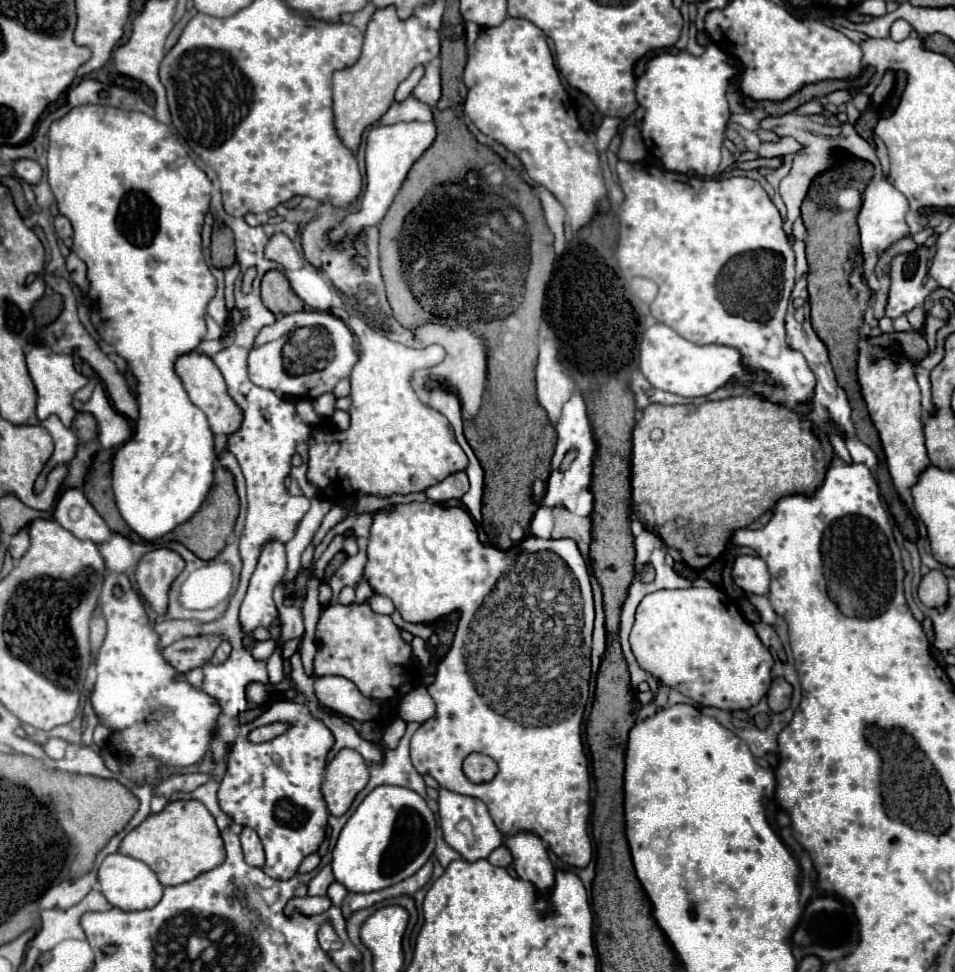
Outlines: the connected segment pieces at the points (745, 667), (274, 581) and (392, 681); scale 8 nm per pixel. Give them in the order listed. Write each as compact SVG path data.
M716 587L654 591L642 599L630 633L632 651L644 671L704 707L746 711L768 691L774 657L760 643L738 607Z
M272 541L262 549L256 571L248 585L248 593L240 607L240 623L246 633L252 633L256 627L268 627L274 621L274 617L278 617L272 593L276 585L282 581L284 571L284 545Z
M368 603L326 605L316 625L316 641L318 641L318 653L314 657L314 675L340 675L350 679L358 687L358 691L362 691L362 695L382 701L382 711L378 715L378 721L384 721L386 725L392 723L398 717L396 709L400 699L416 687L416 677L410 677L408 673L414 667L412 647L400 637L400 629L392 623L392 619L388 615L374 613Z

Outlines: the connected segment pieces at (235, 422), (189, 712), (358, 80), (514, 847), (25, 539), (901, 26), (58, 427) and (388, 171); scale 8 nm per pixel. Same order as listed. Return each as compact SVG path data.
M194 349L194 351L188 351L184 355L178 355L174 367L176 367L178 377L184 383L184 389L188 393L190 401L206 413L208 423L210 423L214 433L228 435L240 427L240 409L236 409L236 403L228 397L224 377L220 377L220 369L216 369L216 363L206 353L200 353Z
M108 571L100 601L108 633L96 659L98 677L92 689L92 705L100 721L112 727L110 749L114 753L116 745L124 749L122 771L130 771L138 783L152 783L158 779L160 765L186 767L198 763L210 749L210 731L220 713L218 703L190 683L176 681L176 671L162 659L142 599L126 575Z
M388 7L388 9L376 9L372 21L368 23L366 35L364 35L364 47L362 47L360 59L352 67L334 73L334 125L336 125L336 133L338 133L340 141L352 153L358 151L358 145L360 145L360 139L362 139L362 131L368 125L378 123L382 119L382 115L390 109L390 105L394 103L396 87L410 75L410 71L416 65L428 63L438 53L440 53L440 37L436 31L424 29L416 17L410 17L408 21L402 23L392 7Z
M518 833L514 837L506 837L504 843L512 851L518 877L534 885L536 897L548 899L556 881L556 873L540 837L536 837L534 833Z
M22 527L16 535L10 537L10 543L8 543L8 551L10 551L10 555L14 557L14 561L18 561L18 559L26 553L28 545L30 545L30 537L28 537L26 527Z
M896 21L896 23L892 25L890 37L892 37L894 41L902 41L902 39L906 39L906 37L910 35L910 31L912 31L912 27L910 27L906 21Z
M50 415L50 417L42 423L42 427L46 427L48 433L52 435L54 445L56 445L56 451L54 451L52 459L48 461L48 467L44 469L44 473L38 477L36 489L42 489L42 485L44 485L44 481L46 481L48 469L52 469L52 467L58 465L58 463L68 463L68 461L74 457L74 453L76 453L76 435L74 435L68 427L64 427L62 421L60 421L56 415Z
M394 123L394 125L376 125L368 133L366 143L366 191L360 203L360 211L348 215L340 227L336 227L330 237L332 241L340 243L346 237L352 237L352 233L360 231L366 225L378 225L388 207L392 205L402 181L406 179L412 163L430 147L436 138L434 123Z

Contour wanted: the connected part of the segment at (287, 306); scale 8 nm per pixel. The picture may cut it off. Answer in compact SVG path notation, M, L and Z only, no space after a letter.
M268 271L262 277L262 301L274 313L296 313L304 309L304 301L296 297L282 271Z

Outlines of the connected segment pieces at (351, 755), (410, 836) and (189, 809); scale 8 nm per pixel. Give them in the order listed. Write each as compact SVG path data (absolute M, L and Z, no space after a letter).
M342 749L328 765L324 775L322 793L328 805L328 811L336 817L344 815L356 795L368 783L368 765L362 755L352 749Z
M382 785L358 805L332 851L332 871L348 891L368 893L394 885L416 873L432 855L436 819L426 801L412 789Z
M168 801L160 813L150 813L120 843L120 853L144 861L162 885L180 885L224 863L224 841L214 817L200 801Z

